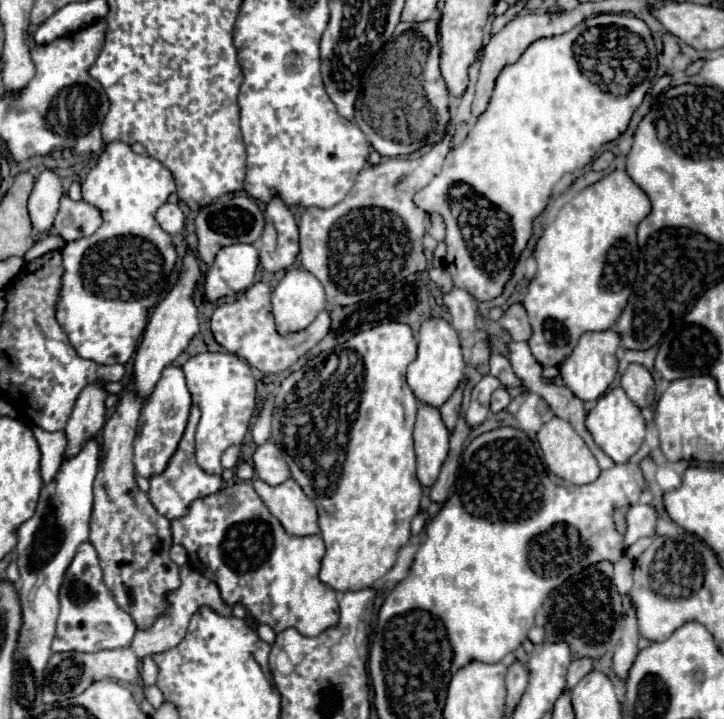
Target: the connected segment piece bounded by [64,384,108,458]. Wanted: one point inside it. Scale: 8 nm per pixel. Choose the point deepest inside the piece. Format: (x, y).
(87, 420)

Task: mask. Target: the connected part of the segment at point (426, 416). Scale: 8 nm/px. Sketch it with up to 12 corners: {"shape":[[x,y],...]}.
{"shape":[[420,404],[414,426],[416,476],[430,488],[448,456],[440,412]]}

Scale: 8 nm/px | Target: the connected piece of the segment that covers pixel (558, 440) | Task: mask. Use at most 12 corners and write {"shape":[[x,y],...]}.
{"shape":[[568,420],[538,432],[544,462],[568,484],[590,484],[600,466]]}

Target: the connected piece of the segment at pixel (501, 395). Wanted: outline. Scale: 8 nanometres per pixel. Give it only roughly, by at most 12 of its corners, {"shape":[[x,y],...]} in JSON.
{"shape":[[504,386],[492,394],[492,412],[502,412],[510,402]]}

